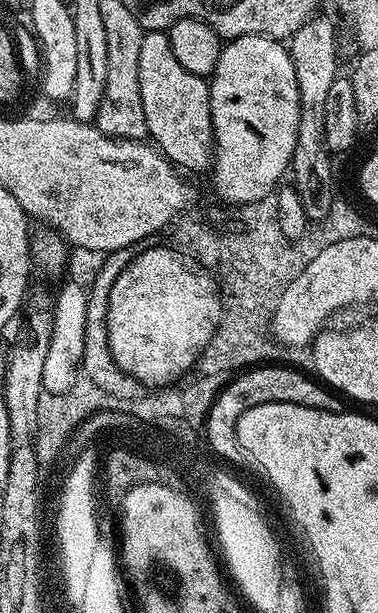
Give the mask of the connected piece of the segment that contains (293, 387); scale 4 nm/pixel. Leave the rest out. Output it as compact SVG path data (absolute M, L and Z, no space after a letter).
M259 363L239 372L233 380L223 386L221 393L211 403L204 430L205 443L211 454L214 452L216 456L223 457L234 465L247 464L248 458L238 442L238 424L244 411L252 411L252 407L260 407L260 403L296 403L300 407L312 407L329 413L347 412L347 402L313 376L305 377L298 369L272 364L274 363Z

